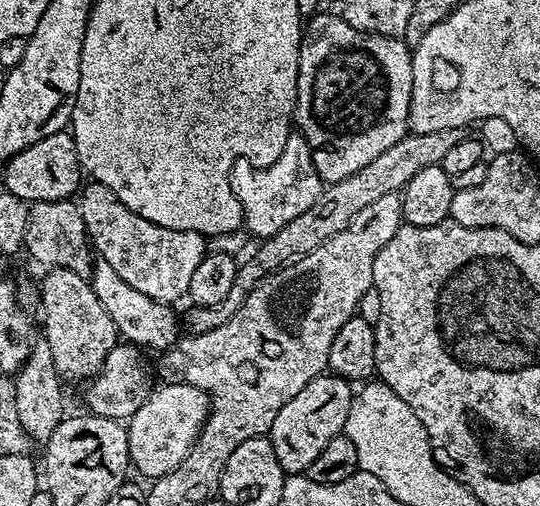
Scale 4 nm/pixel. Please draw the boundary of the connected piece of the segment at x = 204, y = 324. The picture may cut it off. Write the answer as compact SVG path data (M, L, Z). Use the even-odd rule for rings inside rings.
M462 127L438 129L438 133L409 133L404 136L402 141L398 141L393 147L386 149L386 153L382 153L382 157L374 157L374 161L370 161L370 165L366 165L366 169L358 169L358 173L354 173L342 181L327 184L323 188L321 196L318 197L318 201L315 201L314 205L306 210L306 213L299 214L294 221L290 221L284 228L279 229L276 235L265 238L259 244L261 247L256 252L253 250L247 256L249 259L245 263L243 261L239 264L230 293L219 305L214 305L213 308L193 305L188 307L189 311L182 315L183 330L185 327L188 335L201 335L210 333L210 329L218 329L218 325L230 321L230 317L234 317L234 313L238 313L238 309L242 309L246 297L250 297L250 293L254 293L254 289L263 279L270 277L275 271L297 263L302 257L314 253L314 249L318 249L318 245L330 241L330 237L334 237L334 233L342 233L342 229L346 229L346 225L350 225L350 221L354 221L354 216L361 209L366 209L366 205L378 201L378 197L383 197L385 193L403 192L404 186L410 181L410 177L414 177L414 173L422 173L422 169L439 167L442 157L446 157L448 150L454 145L458 145L458 141L462 141L465 137L466 131Z

